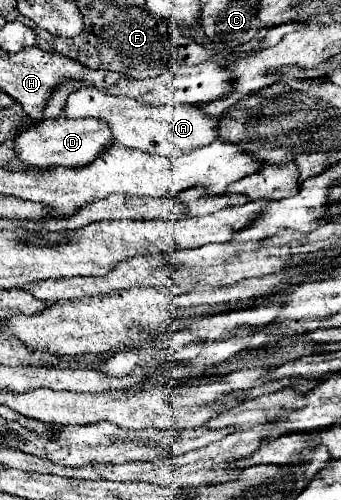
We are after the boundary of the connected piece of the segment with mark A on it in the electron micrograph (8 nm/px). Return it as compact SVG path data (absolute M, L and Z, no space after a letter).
M80 87L78 91L68 95L64 115L74 117L74 119L100 119L110 125L110 131L114 139L120 139L120 145L140 149L152 155L162 155L162 157L174 157L174 155L184 155L194 151L196 147L208 145L214 139L218 139L218 127L224 119L224 115L204 115L198 109L200 103L178 103L178 105L144 105L138 103L136 99L130 97L116 97L116 95L106 95L94 87Z

